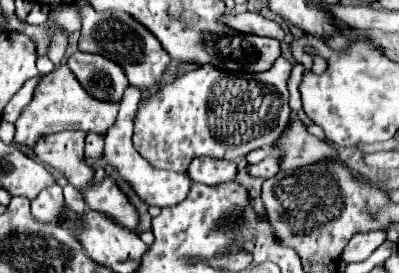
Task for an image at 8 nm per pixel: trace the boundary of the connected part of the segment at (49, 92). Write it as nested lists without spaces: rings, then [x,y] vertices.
[[[60,64],[48,76],[44,76],[36,86],[32,102],[24,108],[22,116],[16,122],[16,142],[34,146],[36,138],[60,130],[84,130],[84,132],[104,134],[114,124],[116,114],[118,114],[118,104],[108,104],[90,98],[88,92],[80,88],[76,76],[72,76],[68,66]]]

